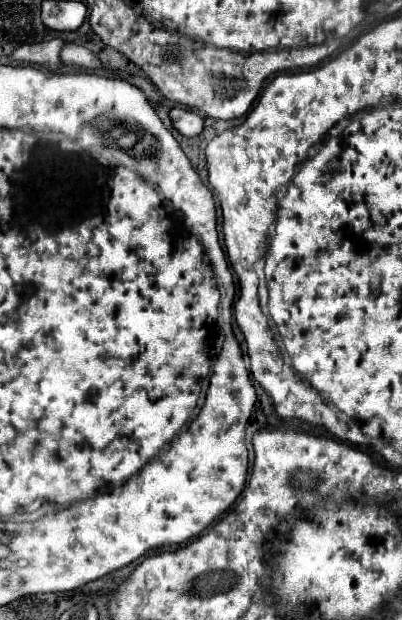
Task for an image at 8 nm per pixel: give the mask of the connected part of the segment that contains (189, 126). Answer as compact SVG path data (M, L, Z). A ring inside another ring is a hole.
M172 108L170 118L172 118L174 128L176 128L182 136L192 138L192 136L198 136L198 134L202 132L202 126L204 126L202 118L200 118L196 112L188 110L188 108Z

